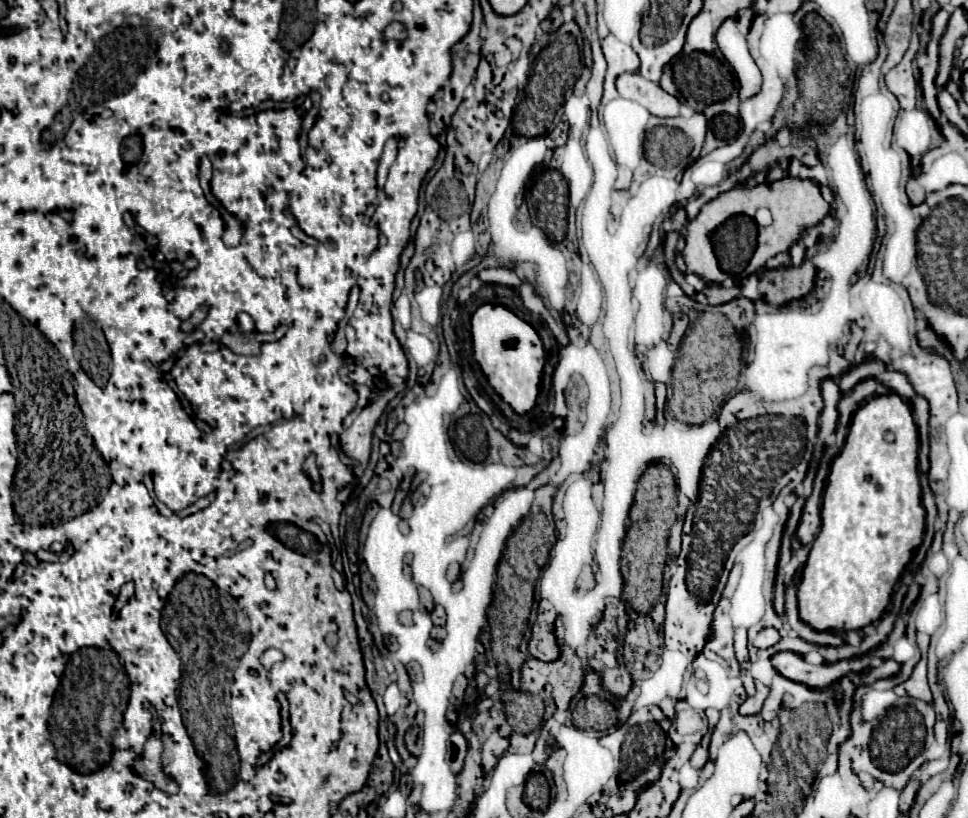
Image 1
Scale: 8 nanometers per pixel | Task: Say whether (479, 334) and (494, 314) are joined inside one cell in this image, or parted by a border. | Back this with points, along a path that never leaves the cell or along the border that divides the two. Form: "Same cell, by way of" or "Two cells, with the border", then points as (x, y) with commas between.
Same cell, by way of (489, 324)

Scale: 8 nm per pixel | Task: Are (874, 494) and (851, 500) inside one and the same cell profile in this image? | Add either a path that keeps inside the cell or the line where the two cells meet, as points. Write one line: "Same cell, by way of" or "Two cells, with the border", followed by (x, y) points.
Same cell, by way of (862, 494)

